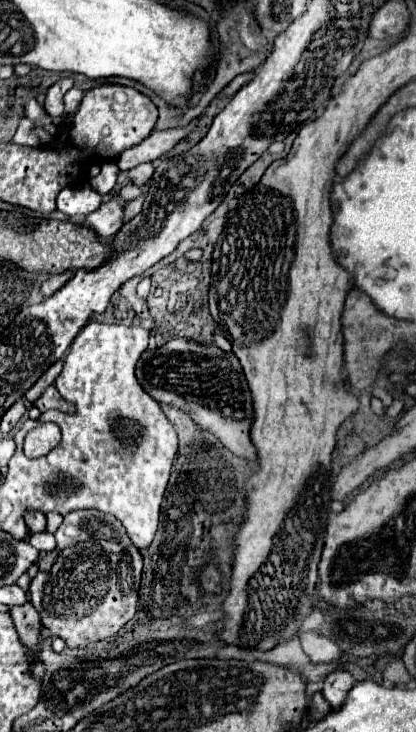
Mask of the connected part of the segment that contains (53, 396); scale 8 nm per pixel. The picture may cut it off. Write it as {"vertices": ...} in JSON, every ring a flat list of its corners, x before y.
{"vertices":[[48,386,48,390,42,394,42,398,38,398,34,402,34,406,40,410,40,412,46,412,46,410,60,410,60,412,74,412,74,406,70,402,66,402,56,386]]}

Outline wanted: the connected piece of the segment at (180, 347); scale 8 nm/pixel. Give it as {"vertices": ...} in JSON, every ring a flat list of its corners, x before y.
{"vertices":[[176,338,162,348,146,350,136,364,136,378,154,400,188,412,196,424,216,434,230,452,254,464,258,462,250,440,250,422,254,420,252,396,242,366,232,352,226,354,218,346]]}

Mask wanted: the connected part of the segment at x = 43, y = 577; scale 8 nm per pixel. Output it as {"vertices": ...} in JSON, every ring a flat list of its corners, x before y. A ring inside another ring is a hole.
{"vertices":[[76,510,64,516,54,536,56,548,40,558,40,570,28,590,42,626,50,636,62,638,68,648,82,648,118,634,136,614,144,564,122,522,100,510]]}

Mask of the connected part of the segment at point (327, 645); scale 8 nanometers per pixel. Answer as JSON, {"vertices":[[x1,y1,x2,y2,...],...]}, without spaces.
{"vertices":[[304,632,300,636,302,650,308,654,308,658,316,664,320,662,334,662,340,656,340,648,336,646,334,640,318,636,316,632]]}

